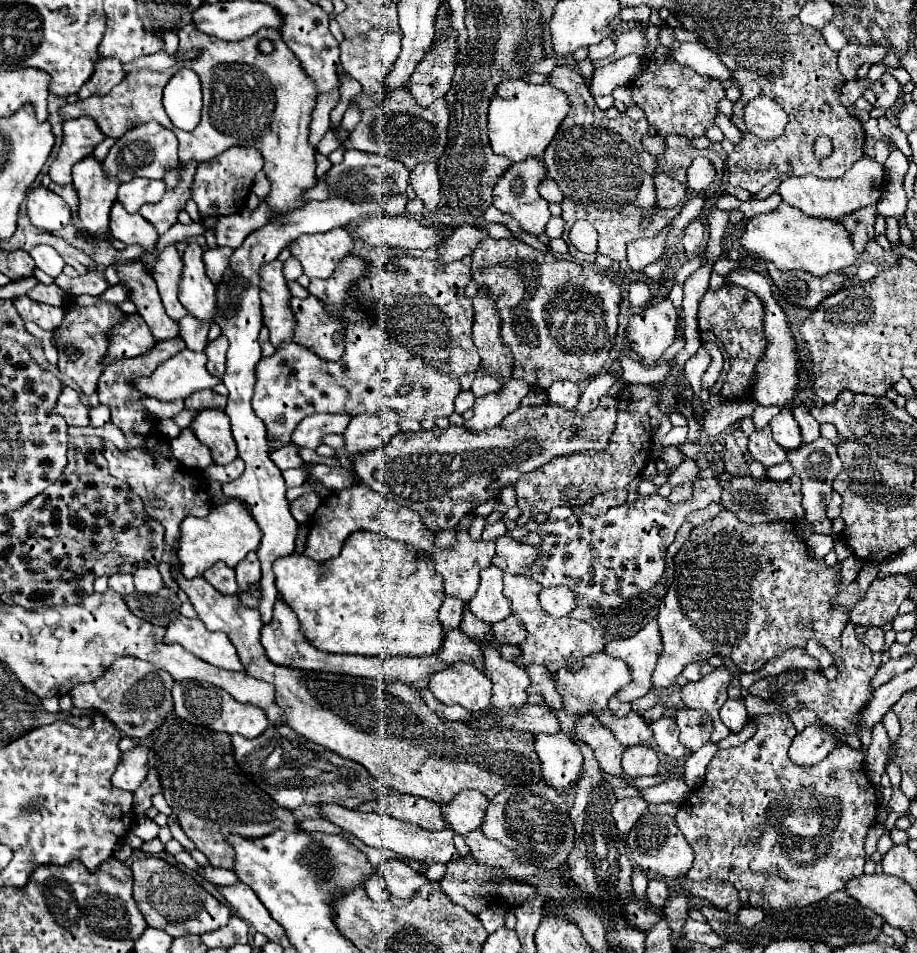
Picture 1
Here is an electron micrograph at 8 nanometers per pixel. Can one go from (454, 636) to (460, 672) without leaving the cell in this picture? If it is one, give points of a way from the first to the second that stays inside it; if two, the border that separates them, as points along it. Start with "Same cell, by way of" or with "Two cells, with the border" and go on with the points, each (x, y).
Two cells, with the border (446, 666), (458, 663), (459, 661), (464, 661), (467, 663), (471, 663), (471, 665), (474, 665), (475, 667), (477, 667), (477, 669), (484, 671)

